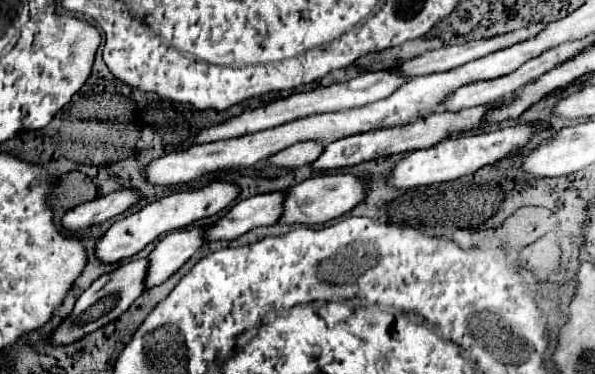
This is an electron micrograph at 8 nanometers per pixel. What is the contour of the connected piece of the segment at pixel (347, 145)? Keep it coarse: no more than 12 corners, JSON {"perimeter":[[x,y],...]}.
{"perimeter":[[489,107],[419,117],[409,125],[337,139],[315,171],[425,149],[475,129]]}

